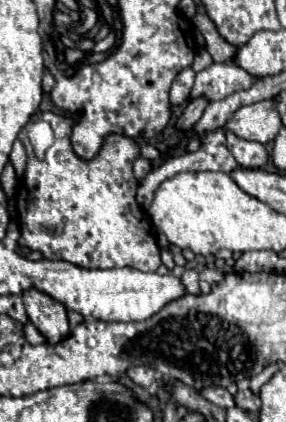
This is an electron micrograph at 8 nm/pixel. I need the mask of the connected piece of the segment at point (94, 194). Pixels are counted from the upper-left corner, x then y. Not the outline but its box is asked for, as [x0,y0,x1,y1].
[18,111,162,271]

